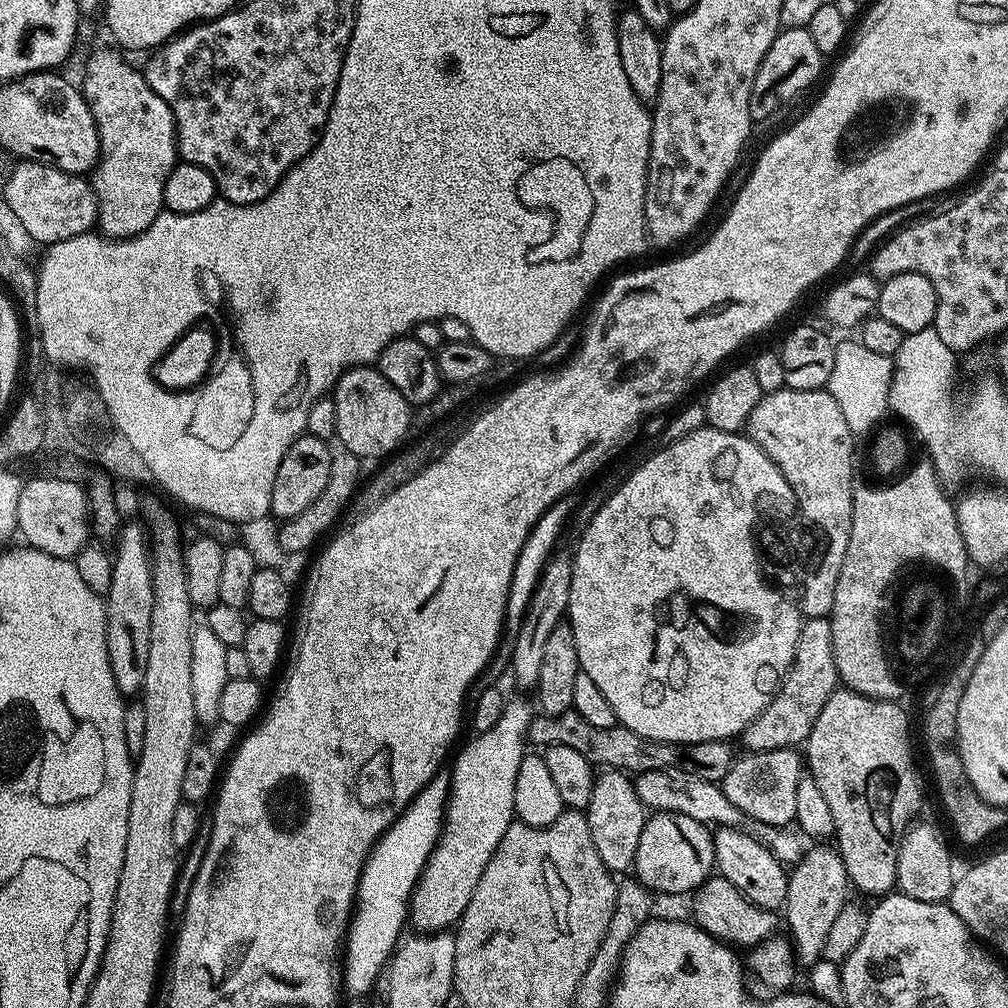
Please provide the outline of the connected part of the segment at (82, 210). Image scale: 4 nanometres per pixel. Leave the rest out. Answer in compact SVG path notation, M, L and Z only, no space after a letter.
M19 161L11 172L4 198L21 228L42 246L57 244L66 238L91 233L98 224L98 205L91 183L84 176L71 176L48 164Z

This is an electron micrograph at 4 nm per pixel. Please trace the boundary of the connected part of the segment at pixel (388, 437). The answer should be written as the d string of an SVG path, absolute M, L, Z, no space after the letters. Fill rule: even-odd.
M365 366L344 372L334 389L336 435L339 447L355 456L387 458L405 443L404 435L412 428L413 409L403 396L380 373L379 367ZM401 443L401 444L400 444ZM400 444L400 445L399 445Z

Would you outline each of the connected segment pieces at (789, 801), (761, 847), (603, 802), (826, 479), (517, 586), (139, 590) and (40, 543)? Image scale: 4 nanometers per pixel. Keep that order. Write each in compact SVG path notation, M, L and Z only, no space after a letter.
M796 748L748 752L732 763L722 787L726 798L738 806L741 817L757 820L775 828L783 828L795 821L798 782L806 774L806 764Z
M737 826L717 827L712 832L712 841L716 851L715 867L719 875L725 876L730 883L738 886L738 890L742 890L742 894L746 894L750 902L763 908L783 909L788 889L788 872L785 865L778 858L774 858L772 851L761 840L750 835L743 827Z
M616 769L601 771L595 783L592 784L584 813L587 825L590 826L590 838L593 839L594 848L603 864L614 874L619 874L624 870L629 871L647 820L646 809L637 796L633 779L627 773Z
M780 388L776 392L765 392L760 397L758 406L750 414L746 425L746 435L782 470L786 482L796 495L796 503L807 517L819 521L827 528L830 546L827 547L826 558L818 574L814 574L811 584L806 586L798 605L805 617L827 617L834 606L834 584L838 582L838 574L842 570L842 562L846 559L846 546L850 542L850 522L852 521L852 440L854 434L850 426L846 426L846 417L842 414L838 402L826 390L794 390Z
M569 494L563 496L558 502L554 502L554 506L550 506L550 510L546 510L546 514L542 514L542 518L538 518L538 522L530 530L530 534L518 554L518 562L514 566L514 574L510 578L510 590L508 591L508 601L504 611L504 631L501 632L500 640L496 643L496 653L492 655L491 662L480 673L478 681L480 688L493 687L497 683L496 679L503 672L505 675L509 671L512 655L514 654L514 638L518 638L518 630L522 626L522 618L530 606L530 598L534 594L537 582L540 580L541 572L544 571L544 565L548 563L548 557L552 555L557 547L556 539L559 538L560 531L563 530L564 523L568 520L568 515L571 512L573 515L577 511L578 500L575 500L576 498L575 495Z
M125 523L118 533L112 561L114 578L110 578L110 590L104 605L106 654L110 658L110 670L114 670L114 682L124 698L132 698L128 696L135 692L137 695L143 689L146 661L150 659L150 614L154 610L154 586L150 536L145 525L141 524Z
M41 475L41 480L32 480L23 485L18 498L16 527L24 535L23 543L46 554L54 554L67 560L84 551L90 540L90 513L85 489L75 484L72 478L57 480L55 476Z

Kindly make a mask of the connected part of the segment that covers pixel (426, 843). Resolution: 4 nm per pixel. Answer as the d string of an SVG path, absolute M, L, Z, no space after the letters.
M441 768L368 853L367 862L360 872L359 886L356 887L356 903L344 940L346 956L342 958L344 990L354 1002L371 992L401 939L400 932L404 924L406 926L410 912L412 891L440 837L450 791L451 771Z

